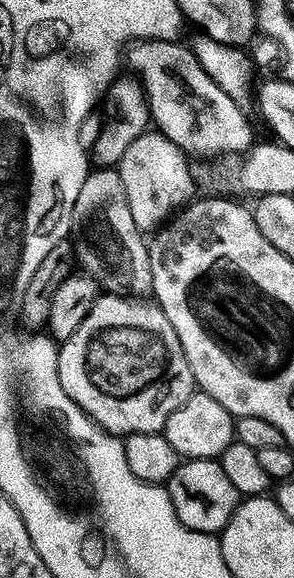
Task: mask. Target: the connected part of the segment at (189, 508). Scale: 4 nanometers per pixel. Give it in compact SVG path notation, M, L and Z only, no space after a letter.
M189 459L181 462L168 478L166 490L178 521L207 535L223 531L236 511L236 504L242 499L240 492L234 489L234 485L230 485L230 477L226 477L222 465L214 459Z

